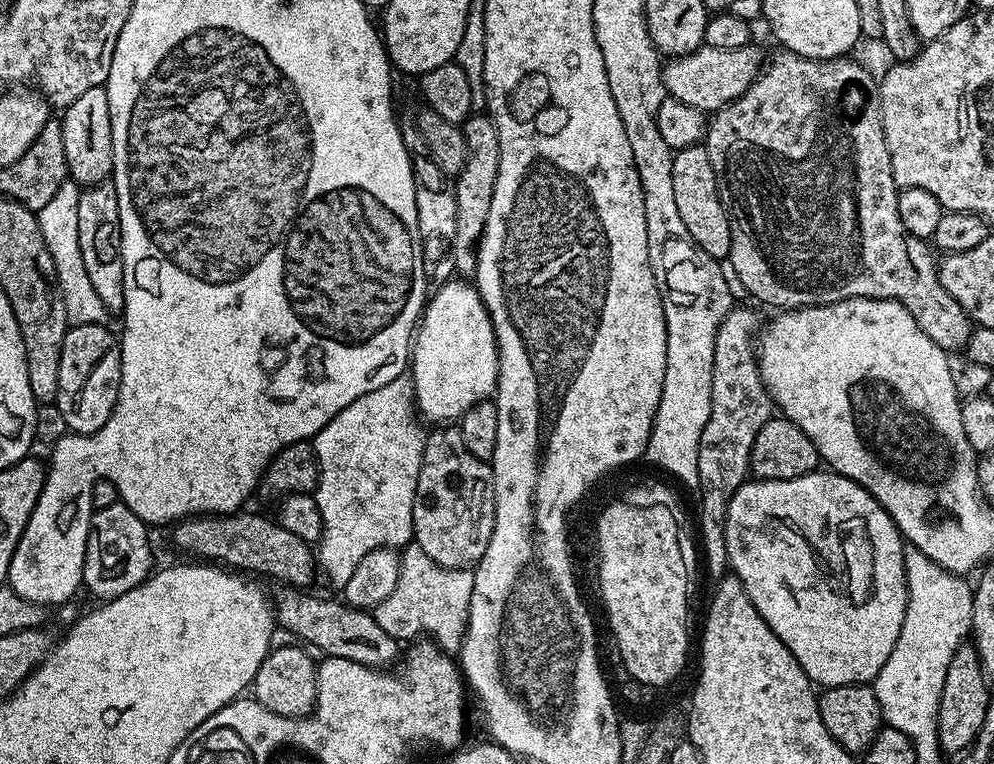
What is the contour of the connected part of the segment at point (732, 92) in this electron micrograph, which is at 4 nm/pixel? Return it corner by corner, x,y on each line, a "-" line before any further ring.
701,46
694,52
677,55
668,65
663,65
662,81
665,93
680,100
686,106
694,107
701,114
715,113
729,100
740,96
757,73
756,56
751,47
738,50
714,50

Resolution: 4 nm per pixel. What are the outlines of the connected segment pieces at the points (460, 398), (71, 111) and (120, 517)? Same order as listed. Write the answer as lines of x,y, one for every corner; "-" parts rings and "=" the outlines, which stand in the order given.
452,280
431,293
418,321
410,353
414,404
424,416
438,422
456,422
497,390
501,375
493,318
485,300
471,283
=
101,86
86,91
62,112
68,173
81,186
98,184
112,174
112,123
108,89
=
117,502
105,508
95,509
88,531
83,587
89,588
94,595
101,596
99,599
104,602
143,584
150,575
149,569
153,567
152,548
148,545
149,525
140,521
141,513
135,507
127,508
123,503

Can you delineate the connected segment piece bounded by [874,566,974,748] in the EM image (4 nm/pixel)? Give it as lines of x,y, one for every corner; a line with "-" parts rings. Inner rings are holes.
938,566
929,567
929,572
909,571
906,576
908,601
904,606
904,617
894,646
886,658
884,668
874,681
876,701
880,703
880,714
883,723
889,728
902,730
912,739
917,748
920,740
924,740
924,732
928,736
936,736
936,710
940,703
942,686
946,682
946,670
950,670
950,662
954,654
965,643
972,626
972,606
974,592
963,584
961,577
945,572

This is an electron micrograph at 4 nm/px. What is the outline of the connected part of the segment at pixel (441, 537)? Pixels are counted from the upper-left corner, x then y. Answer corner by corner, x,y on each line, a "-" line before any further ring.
442,426
424,441
424,461
420,464
418,490
414,494
412,534
424,553
443,568
468,570
479,564
490,534
494,534
496,503
494,478
489,461
474,458
462,442
459,427

